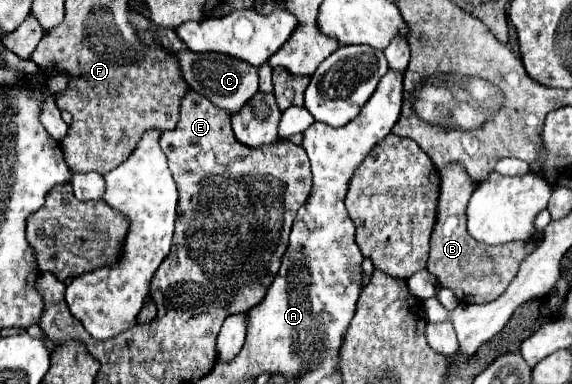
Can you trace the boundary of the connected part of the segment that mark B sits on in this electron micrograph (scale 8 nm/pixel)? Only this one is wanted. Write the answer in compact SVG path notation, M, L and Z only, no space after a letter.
M448 163L440 169L440 197L438 197L438 217L430 239L430 259L428 271L438 279L438 283L458 297L462 305L468 303L488 303L500 297L518 273L520 261L534 249L532 243L504 243L504 245L484 245L472 239L466 231L466 201L470 201L476 191L476 181L464 173L460 163Z

